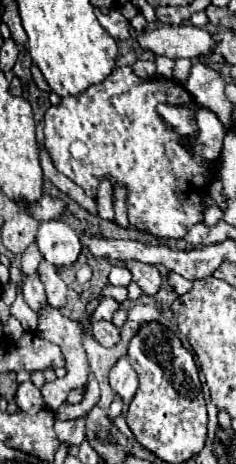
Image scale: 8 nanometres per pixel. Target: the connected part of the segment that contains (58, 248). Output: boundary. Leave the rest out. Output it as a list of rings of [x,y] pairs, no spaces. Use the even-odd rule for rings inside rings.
[[[64,220],[42,222],[36,234],[42,256],[54,266],[72,266],[82,250],[78,234]]]

